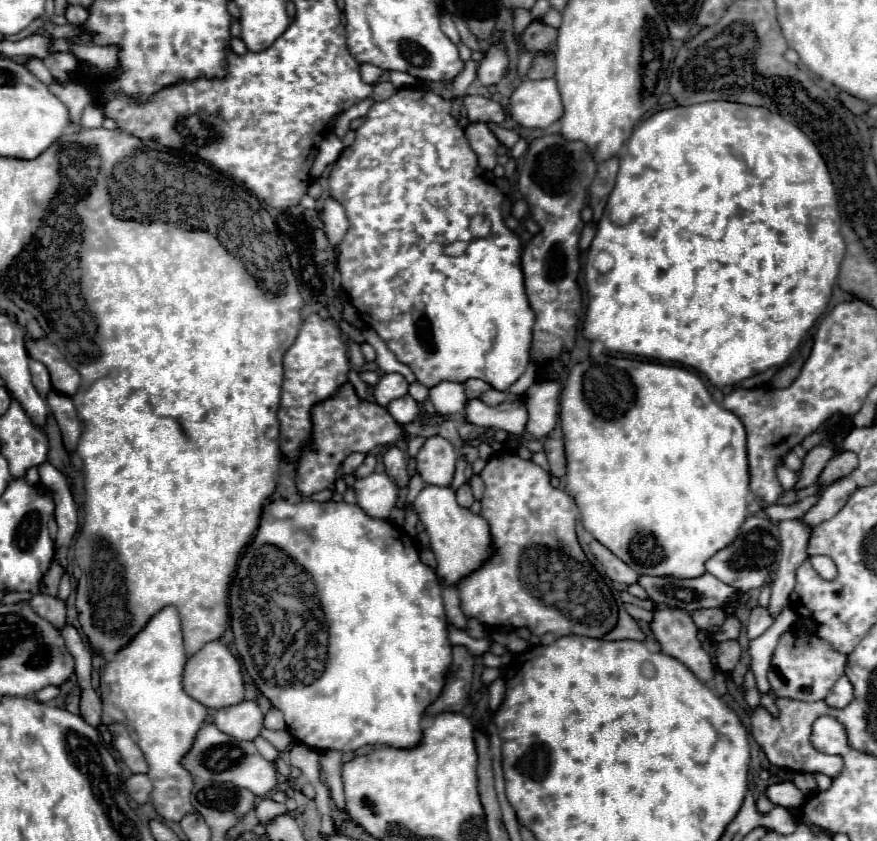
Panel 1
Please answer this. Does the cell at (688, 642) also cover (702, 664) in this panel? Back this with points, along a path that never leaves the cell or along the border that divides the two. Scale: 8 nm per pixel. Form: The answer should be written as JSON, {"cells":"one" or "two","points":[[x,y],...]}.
{"cells":"one","points":[[693,659]]}

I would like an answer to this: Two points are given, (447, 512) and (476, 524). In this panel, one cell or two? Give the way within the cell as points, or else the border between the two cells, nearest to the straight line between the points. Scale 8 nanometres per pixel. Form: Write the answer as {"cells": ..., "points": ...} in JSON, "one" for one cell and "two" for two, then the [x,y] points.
{"cells":"one","points":[[461,518]]}

